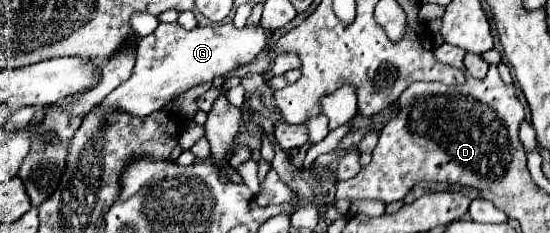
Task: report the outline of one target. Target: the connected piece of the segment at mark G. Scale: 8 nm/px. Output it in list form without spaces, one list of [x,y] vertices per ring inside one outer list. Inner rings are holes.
[[[160,23],[154,33],[140,39],[136,49],[136,65],[130,79],[112,91],[102,105],[122,109],[136,117],[146,117],[164,109],[180,93],[216,77],[224,77],[240,65],[248,65],[262,49],[270,45],[272,35],[274,33],[264,29],[260,23],[244,29],[234,27],[234,23],[226,23],[216,27],[196,27],[190,31],[178,23]]]

